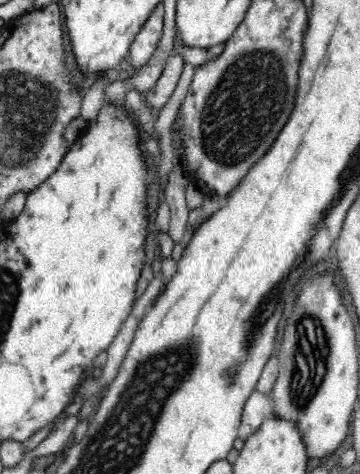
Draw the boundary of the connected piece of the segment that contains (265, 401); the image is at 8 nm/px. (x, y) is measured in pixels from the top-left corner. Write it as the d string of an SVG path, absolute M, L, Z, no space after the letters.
M255 390L246 400L242 413L238 437L245 443L248 436L258 432L260 426L273 416L272 401L268 395Z

